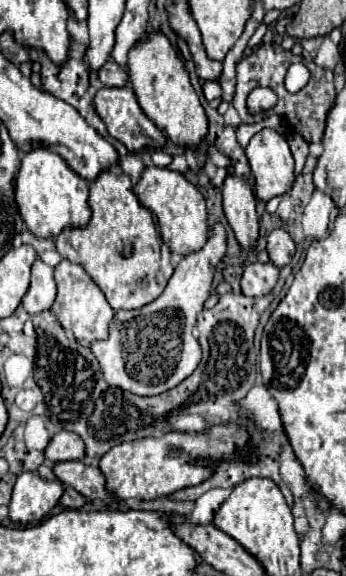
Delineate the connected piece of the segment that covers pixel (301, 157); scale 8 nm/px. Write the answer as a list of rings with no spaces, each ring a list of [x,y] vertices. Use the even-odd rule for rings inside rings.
[[[294,132],[288,134],[286,138],[288,138],[288,144],[290,144],[292,156],[294,156],[294,160],[296,160],[296,174],[300,174],[302,168],[304,168],[306,156],[308,156],[308,142],[306,142],[302,136],[296,136]]]

